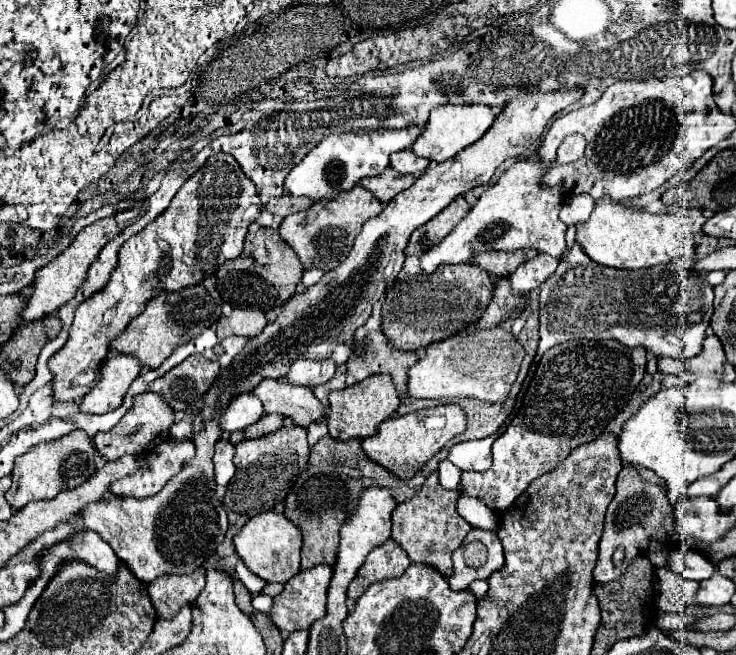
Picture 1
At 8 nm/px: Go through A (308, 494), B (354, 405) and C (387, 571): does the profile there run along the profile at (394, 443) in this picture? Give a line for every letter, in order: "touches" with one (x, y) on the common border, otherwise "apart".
A: touches (383, 466)
B: touches (378, 427)
C: apart

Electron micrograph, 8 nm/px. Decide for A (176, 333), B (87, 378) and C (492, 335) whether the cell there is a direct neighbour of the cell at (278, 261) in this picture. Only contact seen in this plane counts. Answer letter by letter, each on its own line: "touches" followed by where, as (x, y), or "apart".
A: touches (220, 294)
B: touches (237, 256)
C: apart

